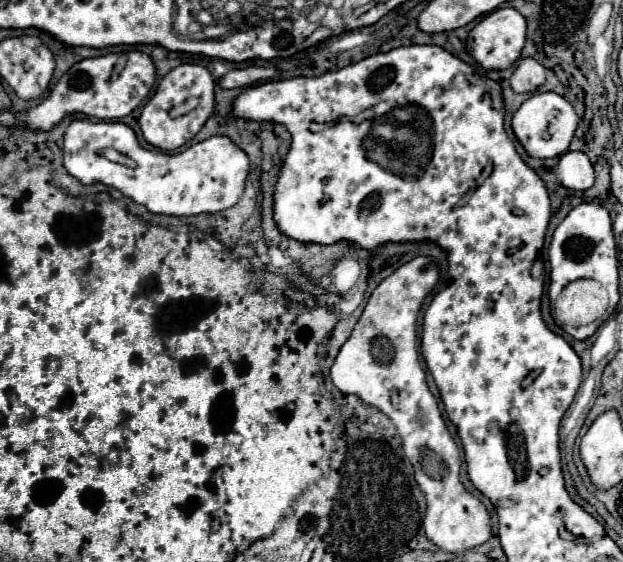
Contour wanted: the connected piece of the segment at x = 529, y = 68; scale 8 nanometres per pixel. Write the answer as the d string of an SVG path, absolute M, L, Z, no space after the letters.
M522 58L510 78L510 86L518 94L536 92L538 86L542 86L546 80L546 70L542 64L538 64L534 58Z

